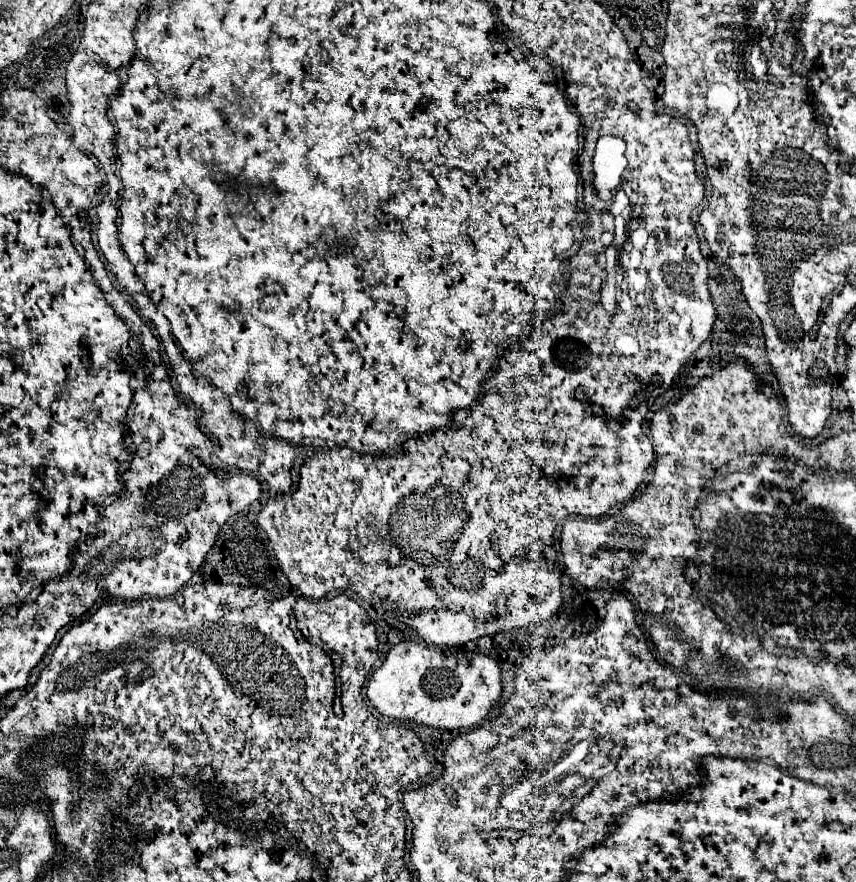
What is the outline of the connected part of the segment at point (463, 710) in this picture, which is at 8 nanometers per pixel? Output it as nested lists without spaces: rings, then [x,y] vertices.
[[[411,640],[399,642],[389,650],[381,668],[373,672],[367,684],[367,698],[377,708],[377,712],[389,720],[405,720],[445,730],[471,728],[485,720],[501,698],[501,670],[499,664],[485,654],[467,652],[463,648],[447,648],[443,652],[439,646],[423,646]]]

